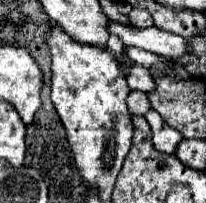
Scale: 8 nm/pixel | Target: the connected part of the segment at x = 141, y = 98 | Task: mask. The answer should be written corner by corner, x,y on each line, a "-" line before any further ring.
130,92
128,94
128,110
130,114
136,114
136,116
144,116
148,110
150,110
150,102
146,98
146,92

